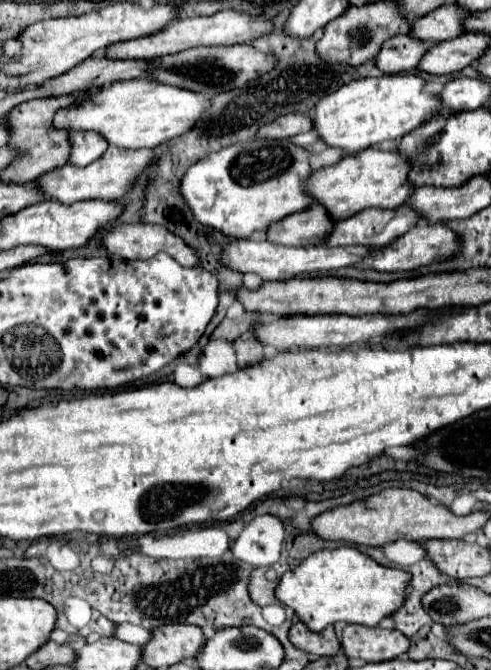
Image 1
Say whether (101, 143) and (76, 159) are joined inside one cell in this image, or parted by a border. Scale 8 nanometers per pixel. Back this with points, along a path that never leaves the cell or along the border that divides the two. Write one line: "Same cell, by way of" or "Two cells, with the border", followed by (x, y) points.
Same cell, by way of (88, 154)

